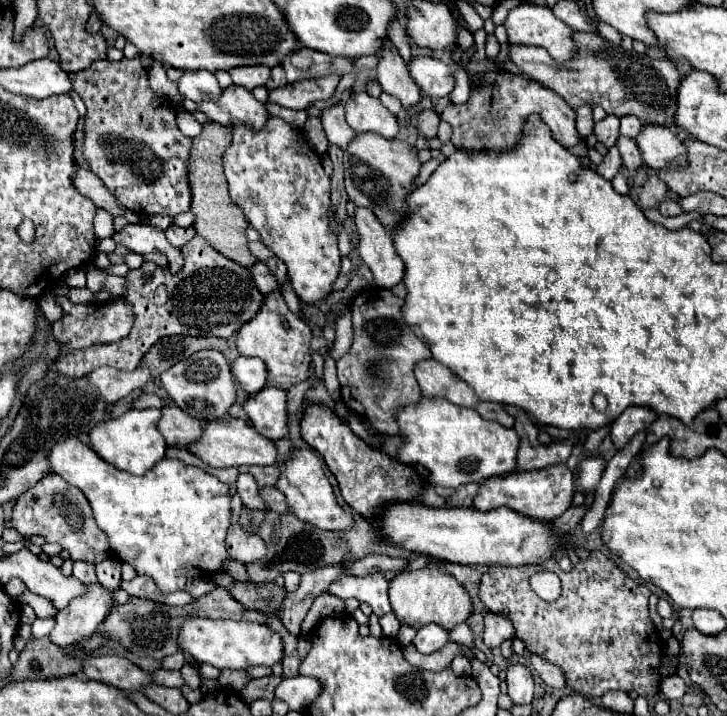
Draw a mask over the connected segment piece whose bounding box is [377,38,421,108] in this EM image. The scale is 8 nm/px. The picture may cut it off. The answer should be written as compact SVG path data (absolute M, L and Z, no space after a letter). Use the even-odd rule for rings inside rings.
M389 38L381 40L381 48L377 52L379 62L377 62L377 80L383 88L383 92L397 96L403 104L403 108L411 108L419 102L421 94L415 86L415 82L409 78L407 64L399 56L395 44Z

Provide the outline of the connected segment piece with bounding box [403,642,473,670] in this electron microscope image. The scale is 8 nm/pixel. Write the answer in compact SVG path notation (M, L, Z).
M449 642L443 650L439 652L433 652L433 654L421 654L417 652L417 648L413 644L407 644L403 648L403 656L405 660L411 664L411 666L419 666L423 670L443 670L451 664L451 660L457 656L457 654L463 654L463 656L473 656L469 648L461 646L461 644L455 644L455 642Z

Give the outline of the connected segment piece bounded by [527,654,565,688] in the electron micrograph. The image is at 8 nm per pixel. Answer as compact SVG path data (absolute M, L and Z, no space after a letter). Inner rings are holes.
M531 654L529 656L529 668L533 668L547 686L553 686L553 688L565 688L565 678L561 674L561 670L557 670L557 666L553 666L551 662L545 662L545 658L537 656L537 654Z

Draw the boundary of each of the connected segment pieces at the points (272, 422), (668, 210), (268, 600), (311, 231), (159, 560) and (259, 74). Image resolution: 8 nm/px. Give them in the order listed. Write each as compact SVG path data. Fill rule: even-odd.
M263 388L257 394L251 394L241 406L247 412L251 426L269 440L279 440L287 436L287 410L285 410L287 392L281 388Z
M665 200L665 202L659 204L659 212L663 216L679 216L679 214L683 214L683 208L673 200Z
M233 580L229 586L229 594L245 608L259 610L267 618L267 626L279 632L283 638L290 636L283 622L279 620L279 608L283 606L285 588L279 588L275 582L241 582Z
M269 118L261 130L251 130L249 126L231 128L231 144L223 152L223 172L233 204L243 210L251 228L259 232L261 242L265 242L265 246L285 262L295 294L303 302L317 306L317 302L331 292L331 284L339 276L341 262L337 236L331 234L329 176L321 166L321 156L309 146L301 130L281 118Z
M67 438L57 442L49 452L49 470L59 474L71 486L77 486L89 500L97 526L107 532L113 556L121 562L129 562L137 574L147 574L155 580L157 588L163 594L183 590L189 578L205 576L221 568L221 562L227 556L225 534L229 528L229 488L215 476L203 472L201 468L187 466L179 460L161 460L147 474L133 476L129 472L117 470L97 458L87 444L81 444L77 438Z
M237 66L229 70L233 84L239 84L247 90L253 90L257 86L265 86L269 80L269 66Z

